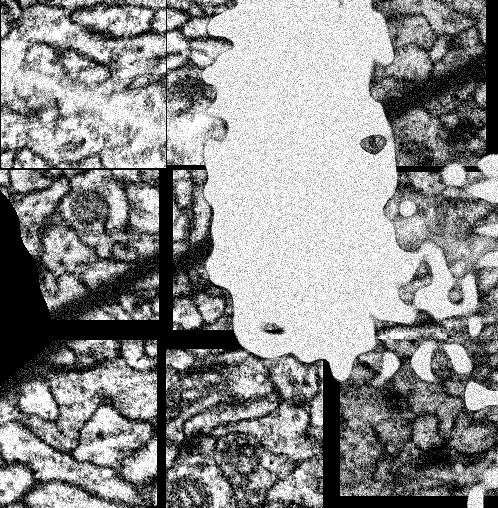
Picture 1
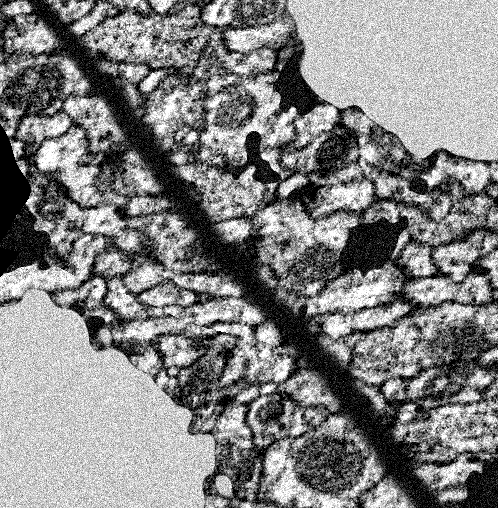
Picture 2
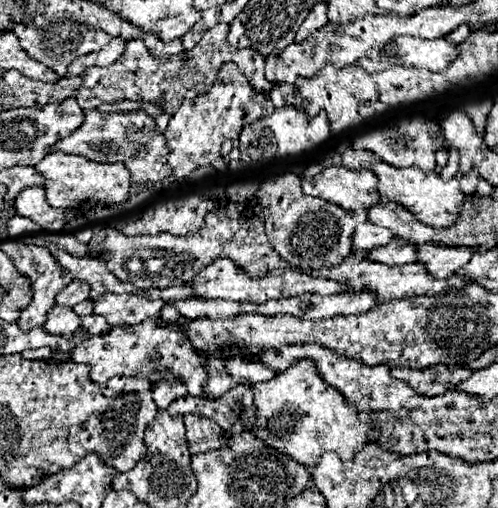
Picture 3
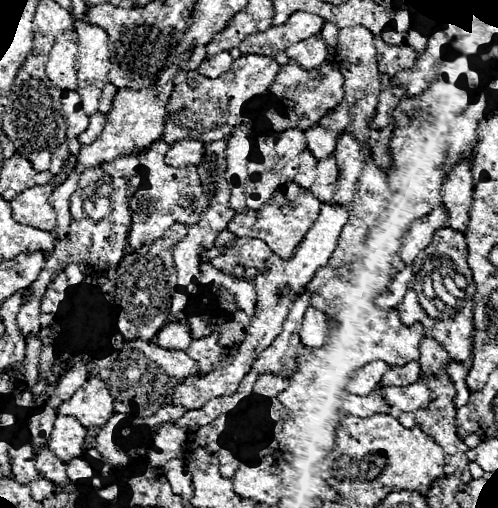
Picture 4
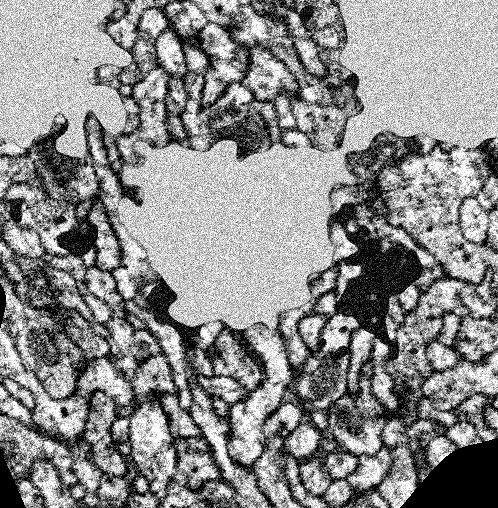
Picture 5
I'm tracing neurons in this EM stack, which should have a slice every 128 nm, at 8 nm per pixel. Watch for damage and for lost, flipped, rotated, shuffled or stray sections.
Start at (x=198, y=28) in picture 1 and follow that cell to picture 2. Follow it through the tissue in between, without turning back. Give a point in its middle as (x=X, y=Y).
(x=172, y=41)

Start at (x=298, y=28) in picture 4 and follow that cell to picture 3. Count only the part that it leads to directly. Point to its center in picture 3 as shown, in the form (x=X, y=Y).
(x=473, y=154)

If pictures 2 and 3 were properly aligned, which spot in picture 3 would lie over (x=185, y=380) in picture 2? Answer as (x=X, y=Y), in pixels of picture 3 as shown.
(x=126, y=380)

